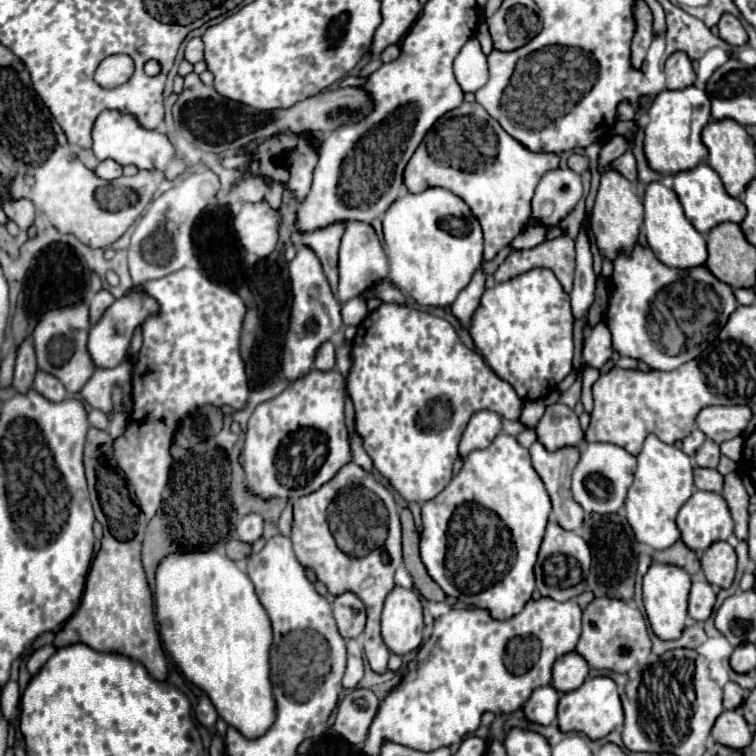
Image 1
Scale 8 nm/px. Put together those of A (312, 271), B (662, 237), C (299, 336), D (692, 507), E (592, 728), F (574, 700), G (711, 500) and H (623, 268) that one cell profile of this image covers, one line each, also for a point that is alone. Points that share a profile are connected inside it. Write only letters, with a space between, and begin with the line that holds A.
A C
B
D G
E F
H

